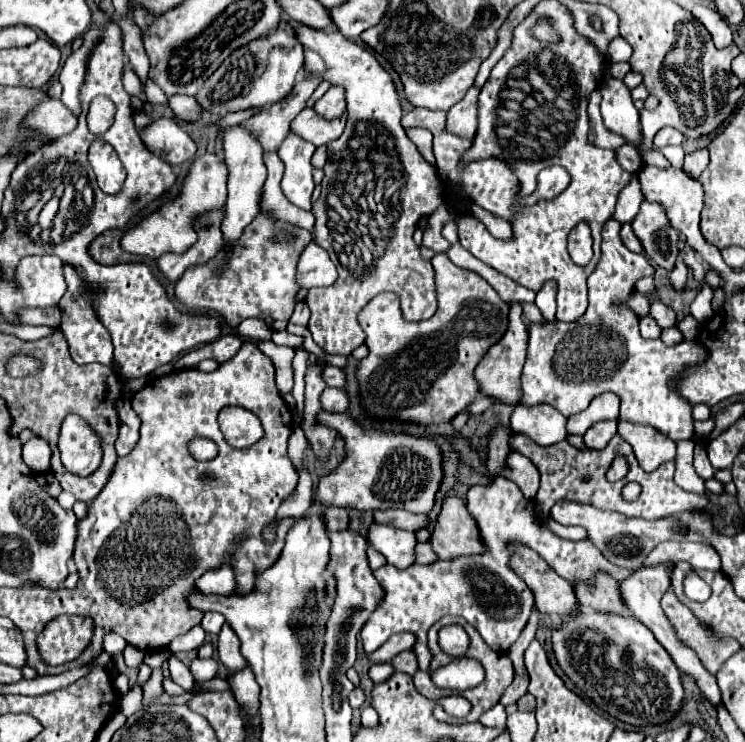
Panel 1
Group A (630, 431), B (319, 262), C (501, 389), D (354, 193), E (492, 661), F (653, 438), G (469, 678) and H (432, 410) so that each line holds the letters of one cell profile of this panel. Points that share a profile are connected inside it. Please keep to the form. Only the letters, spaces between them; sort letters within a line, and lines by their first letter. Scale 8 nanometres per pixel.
A F
B
C
D
E
G
H

